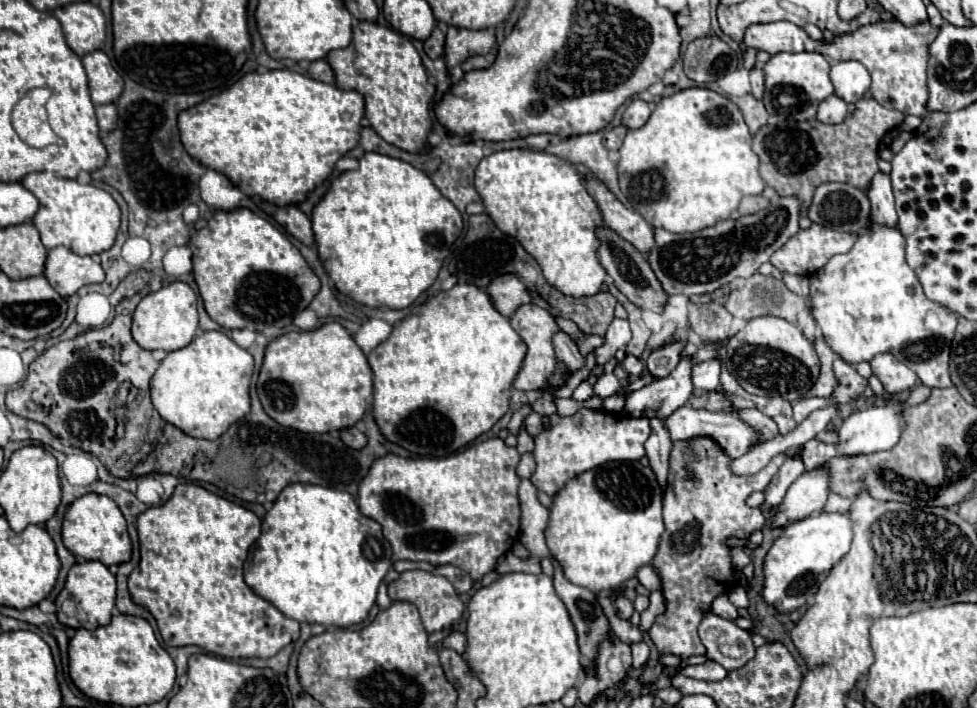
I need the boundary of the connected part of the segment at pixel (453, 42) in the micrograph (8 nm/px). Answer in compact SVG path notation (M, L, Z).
M448 27L446 33L446 65L452 69L472 55L486 55L496 43L496 35L490 29L460 29Z

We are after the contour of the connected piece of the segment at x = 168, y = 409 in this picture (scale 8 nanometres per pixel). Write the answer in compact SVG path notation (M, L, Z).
M202 331L188 347L168 353L166 359L160 363L158 371L150 381L152 403L164 421L182 429L186 435L202 439L218 439L232 423L250 413L252 371L254 371L254 357L246 349L236 345L222 331Z

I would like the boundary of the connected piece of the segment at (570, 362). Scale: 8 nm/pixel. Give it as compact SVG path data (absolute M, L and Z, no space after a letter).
M562 331L554 335L554 351L556 351L556 357L566 365L570 373L576 373L586 365L586 357L580 353L578 345Z

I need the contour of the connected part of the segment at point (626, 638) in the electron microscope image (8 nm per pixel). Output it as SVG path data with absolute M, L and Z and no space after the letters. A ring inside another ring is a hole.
M600 593L600 595L598 595L598 603L602 605L602 611L606 613L606 617L608 617L608 621L610 621L610 627L612 627L612 631L616 633L616 637L618 637L620 641L624 641L624 643L628 643L628 645L642 641L642 637L644 637L642 631L640 631L638 627L630 625L630 621L620 619L620 617L616 615L608 593Z

